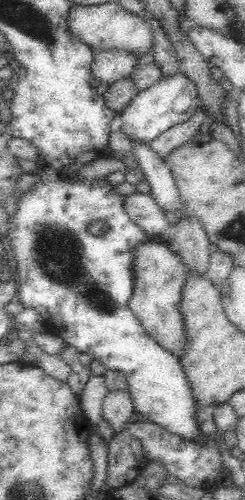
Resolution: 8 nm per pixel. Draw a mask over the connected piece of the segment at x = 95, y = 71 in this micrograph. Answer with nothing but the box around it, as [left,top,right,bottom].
[90,51,140,86]

